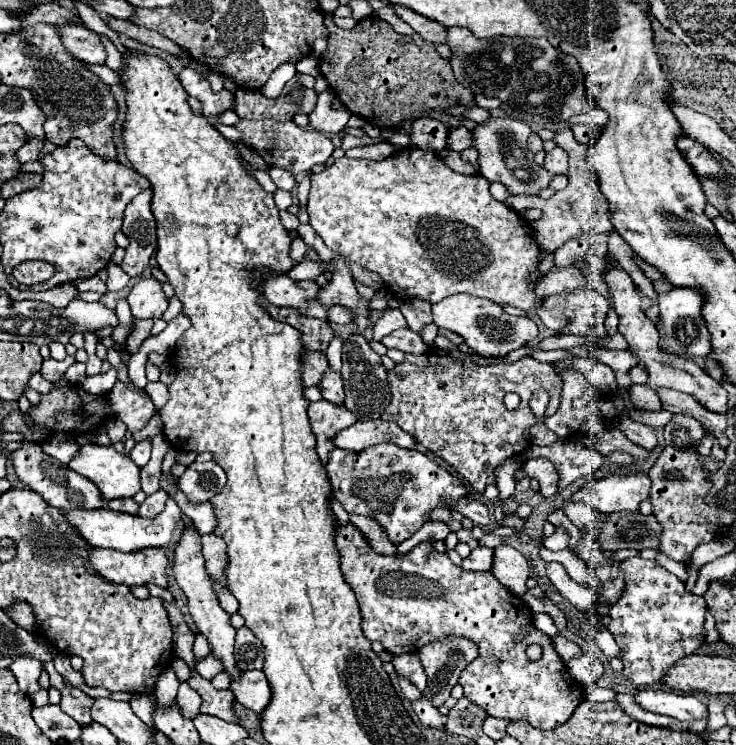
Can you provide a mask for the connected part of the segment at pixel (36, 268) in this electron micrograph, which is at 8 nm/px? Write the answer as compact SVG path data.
M38 260L22 262L22 264L18 264L18 266L12 270L12 276L14 276L20 284L26 284L26 286L40 284L40 282L52 278L54 274L56 274L56 270L54 270L52 264L48 264L48 262L38 262Z

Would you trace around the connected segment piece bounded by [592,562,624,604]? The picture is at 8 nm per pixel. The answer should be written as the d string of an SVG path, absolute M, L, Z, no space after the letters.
M614 562L612 566L606 566L602 570L592 570L592 574L596 574L604 586L602 600L606 604L614 604L620 598L620 592L624 588L624 580L622 580L622 574L618 572L618 564Z

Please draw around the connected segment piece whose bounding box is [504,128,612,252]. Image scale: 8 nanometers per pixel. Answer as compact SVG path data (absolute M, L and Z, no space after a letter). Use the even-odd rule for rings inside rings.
M560 128L556 130L556 138L554 142L568 150L570 154L570 170L568 170L568 186L560 192L556 192L550 200L542 200L540 196L508 196L506 198L506 206L512 210L524 210L524 208L540 208L542 210L542 218L532 222L532 230L534 230L534 238L538 242L538 246L544 252L556 252L562 244L566 244L572 238L578 238L582 234L586 236L598 236L598 234L606 234L612 230L610 224L610 214L608 214L608 200L604 198L604 194L600 194L598 188L598 178L596 172L592 170L592 166L588 166L588 146L576 142L574 134L570 128Z

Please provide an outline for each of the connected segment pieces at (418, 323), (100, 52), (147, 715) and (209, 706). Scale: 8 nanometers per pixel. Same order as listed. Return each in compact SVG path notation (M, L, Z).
M410 300L410 302L404 302L400 306L400 312L404 314L408 326L414 330L414 332L422 332L428 324L432 324L432 310L430 310L430 304L424 302L424 300Z
M56 26L56 30L60 34L62 46L66 46L74 58L90 64L104 64L106 52L96 34L82 26Z
M132 696L130 706L132 706L134 714L136 714L140 720L144 720L150 728L154 728L154 724L152 724L152 702L150 702L148 696Z
M190 662L190 678L186 680L186 684L190 688L194 688L200 696L202 696L202 712L204 714L212 714L218 716L226 722L236 722L236 716L232 712L232 702L234 702L234 694L230 690L216 690L210 680L202 678L196 672L196 664Z

